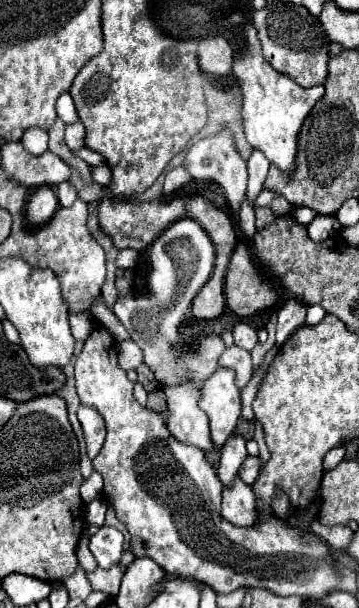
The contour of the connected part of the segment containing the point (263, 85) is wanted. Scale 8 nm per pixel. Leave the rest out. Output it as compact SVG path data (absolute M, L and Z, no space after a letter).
M252 24L246 26L246 44L246 54L234 62L234 76L238 78L244 94L242 118L246 128L246 140L252 148L260 150L268 158L270 166L278 168L280 172L294 174L300 128L308 118L308 112L324 96L324 86L300 88L288 76L276 72L262 56L256 28Z

